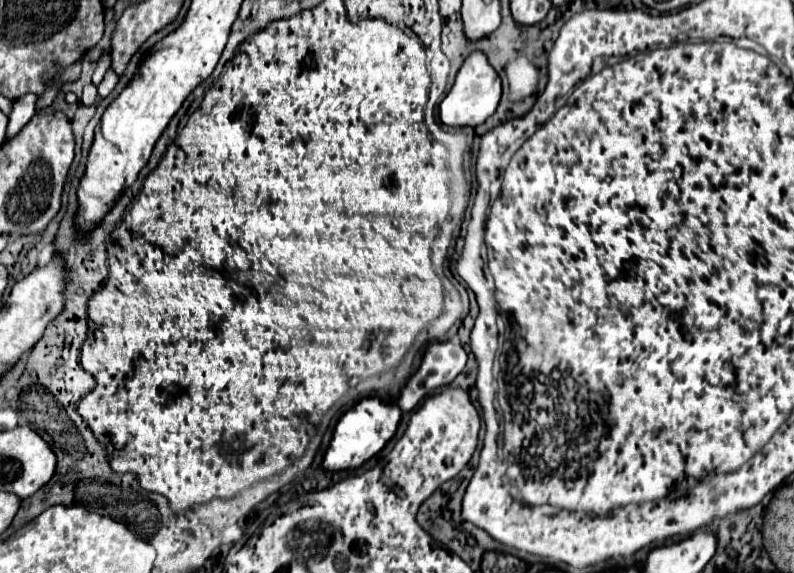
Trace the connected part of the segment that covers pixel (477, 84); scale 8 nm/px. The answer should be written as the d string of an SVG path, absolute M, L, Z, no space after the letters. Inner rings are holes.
M474 50L468 54L468 58L462 62L454 86L446 94L446 98L440 104L440 120L446 126L478 126L488 116L494 114L502 94L502 82L498 72L488 62L486 54L482 50Z

